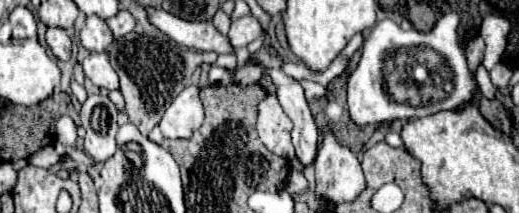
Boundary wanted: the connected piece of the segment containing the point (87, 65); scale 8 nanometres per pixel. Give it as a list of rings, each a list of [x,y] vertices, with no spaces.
[[[91,53],[83,61],[83,69],[85,69],[85,77],[91,79],[93,85],[97,85],[99,89],[105,89],[105,91],[119,89],[119,77],[111,67],[107,53]]]

